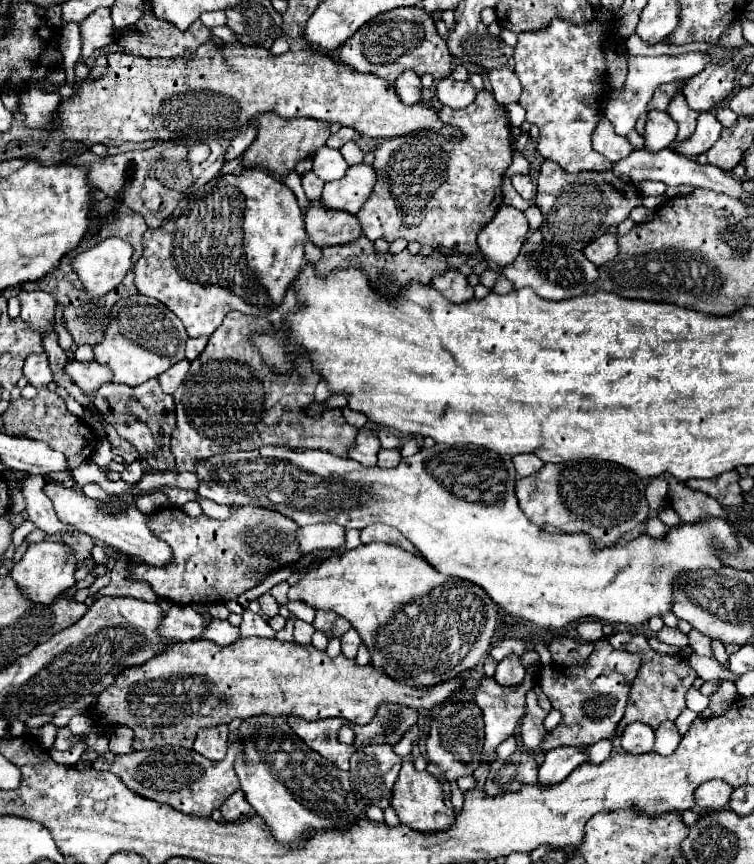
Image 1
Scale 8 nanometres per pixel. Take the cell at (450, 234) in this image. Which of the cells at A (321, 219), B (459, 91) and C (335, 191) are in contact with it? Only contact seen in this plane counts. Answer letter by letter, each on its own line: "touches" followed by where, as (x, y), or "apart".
A: touches (359, 224)
B: touches (463, 107)
C: touches (372, 188)

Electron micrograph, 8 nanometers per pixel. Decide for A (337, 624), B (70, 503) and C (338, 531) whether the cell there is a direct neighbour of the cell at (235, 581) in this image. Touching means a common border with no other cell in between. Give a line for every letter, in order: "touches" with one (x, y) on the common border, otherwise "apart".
A: apart
B: touches (159, 540)
C: touches (298, 542)

